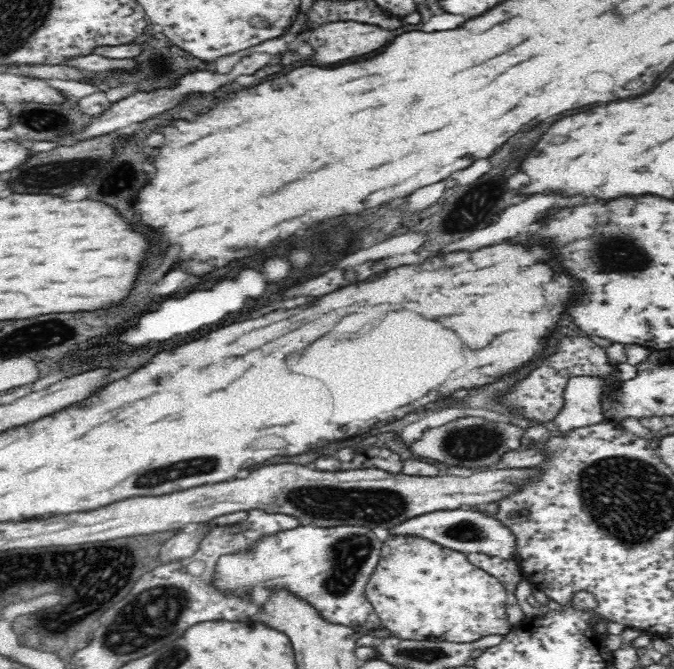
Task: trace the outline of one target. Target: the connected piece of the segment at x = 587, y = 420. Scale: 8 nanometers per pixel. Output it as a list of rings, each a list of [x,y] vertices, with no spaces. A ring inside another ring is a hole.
[[[627,361],[613,362],[612,372],[606,376],[572,376],[562,396],[562,408],[553,420],[555,429],[562,432],[576,427],[592,426],[604,421],[600,396],[612,382],[630,380],[633,366]]]

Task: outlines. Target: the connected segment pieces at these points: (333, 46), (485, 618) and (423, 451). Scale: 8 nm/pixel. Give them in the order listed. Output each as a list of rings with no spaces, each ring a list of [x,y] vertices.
[[[331,22],[308,32],[308,42],[316,52],[316,64],[338,64],[342,60],[364,56],[386,46],[392,40],[388,30],[361,22]]]
[[[388,534],[380,560],[366,585],[366,599],[382,621],[382,627],[402,640],[471,643],[485,636],[504,636],[513,628],[506,615],[507,592],[494,576],[471,563],[467,554],[415,534]]]
[[[483,416],[456,418],[438,427],[428,427],[421,437],[414,440],[408,450],[421,460],[440,464],[440,466],[464,466],[472,470],[494,467],[502,456],[511,450],[528,447],[525,430],[519,425],[486,419]]]

